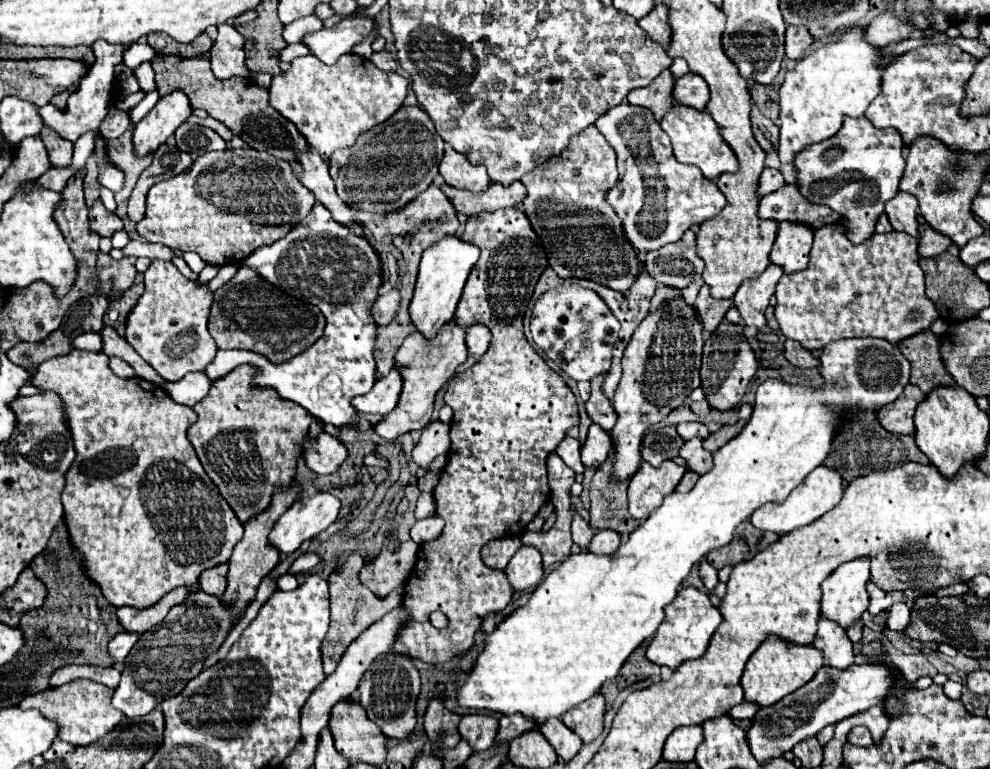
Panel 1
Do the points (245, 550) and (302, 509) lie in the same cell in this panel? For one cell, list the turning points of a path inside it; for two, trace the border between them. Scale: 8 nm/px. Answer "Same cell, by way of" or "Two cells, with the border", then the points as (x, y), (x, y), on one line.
Two cells, with the border (279, 553), (268, 543), (269, 534), (271, 533), (271, 530), (275, 527), (277, 520), (279, 520), (279, 518), (295, 503), (295, 500), (298, 498)

